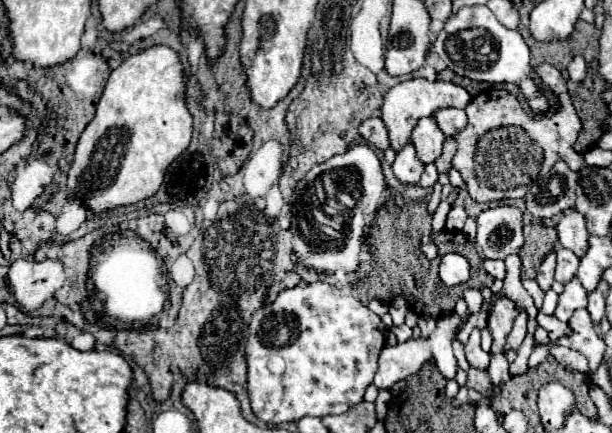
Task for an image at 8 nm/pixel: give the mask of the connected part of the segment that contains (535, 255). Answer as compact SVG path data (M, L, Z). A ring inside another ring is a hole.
M526 223L524 225L524 245L522 251L518 251L522 259L522 277L534 279L538 263L554 249L558 243L556 229L542 225L542 223Z

